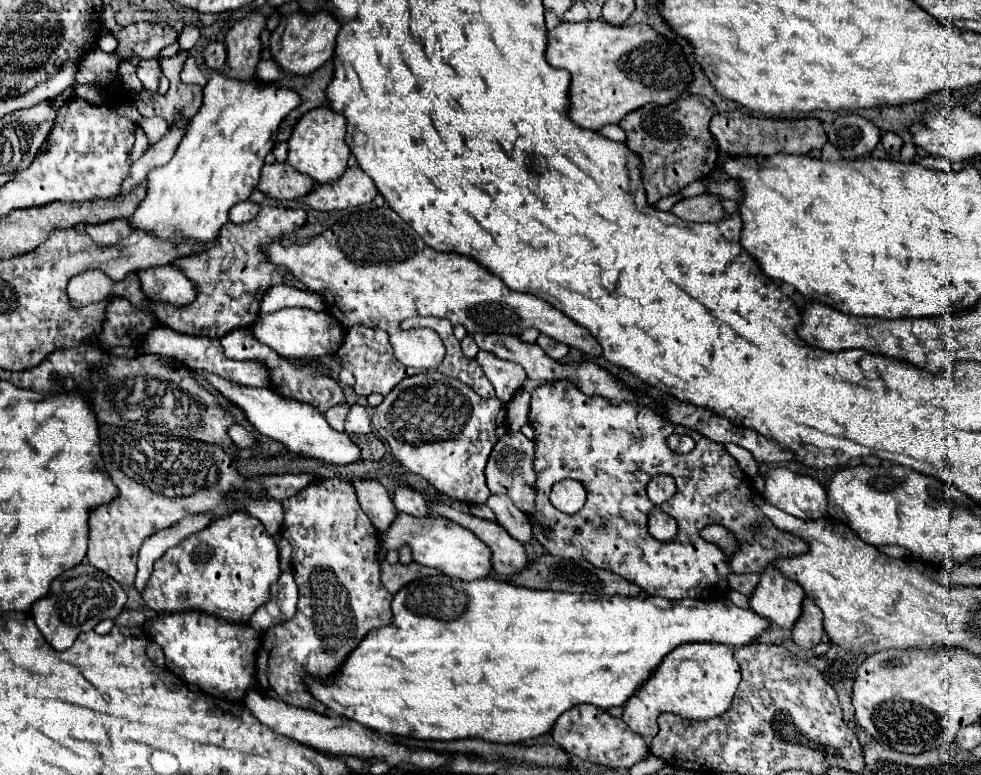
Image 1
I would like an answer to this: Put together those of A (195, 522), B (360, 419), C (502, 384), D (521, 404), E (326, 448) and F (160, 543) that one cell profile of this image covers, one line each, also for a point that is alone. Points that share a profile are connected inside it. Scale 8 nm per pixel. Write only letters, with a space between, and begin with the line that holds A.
A F
B
C
D
E

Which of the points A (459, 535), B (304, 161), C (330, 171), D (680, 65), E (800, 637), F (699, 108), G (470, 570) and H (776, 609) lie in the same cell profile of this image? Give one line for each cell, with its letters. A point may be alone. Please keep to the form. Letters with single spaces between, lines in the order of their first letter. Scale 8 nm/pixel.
A G
B C
D
E
F
H

